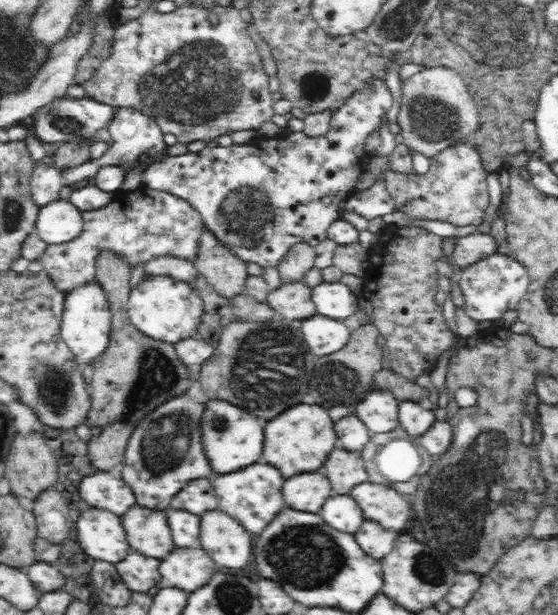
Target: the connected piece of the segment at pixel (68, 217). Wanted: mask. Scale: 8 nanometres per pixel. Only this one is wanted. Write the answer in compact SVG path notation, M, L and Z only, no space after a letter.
M59 199L39 212L36 232L48 245L71 242L85 230L84 211L70 200Z

